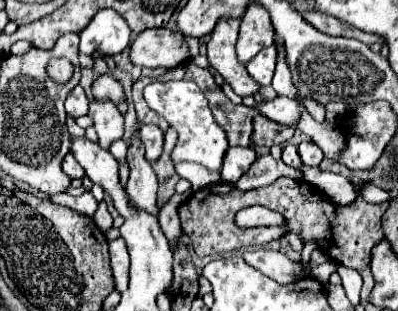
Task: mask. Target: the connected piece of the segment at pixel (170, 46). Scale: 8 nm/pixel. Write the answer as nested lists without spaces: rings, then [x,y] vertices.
[[[145,29],[131,43],[131,63],[137,67],[173,69],[189,59],[183,33],[169,29]]]

